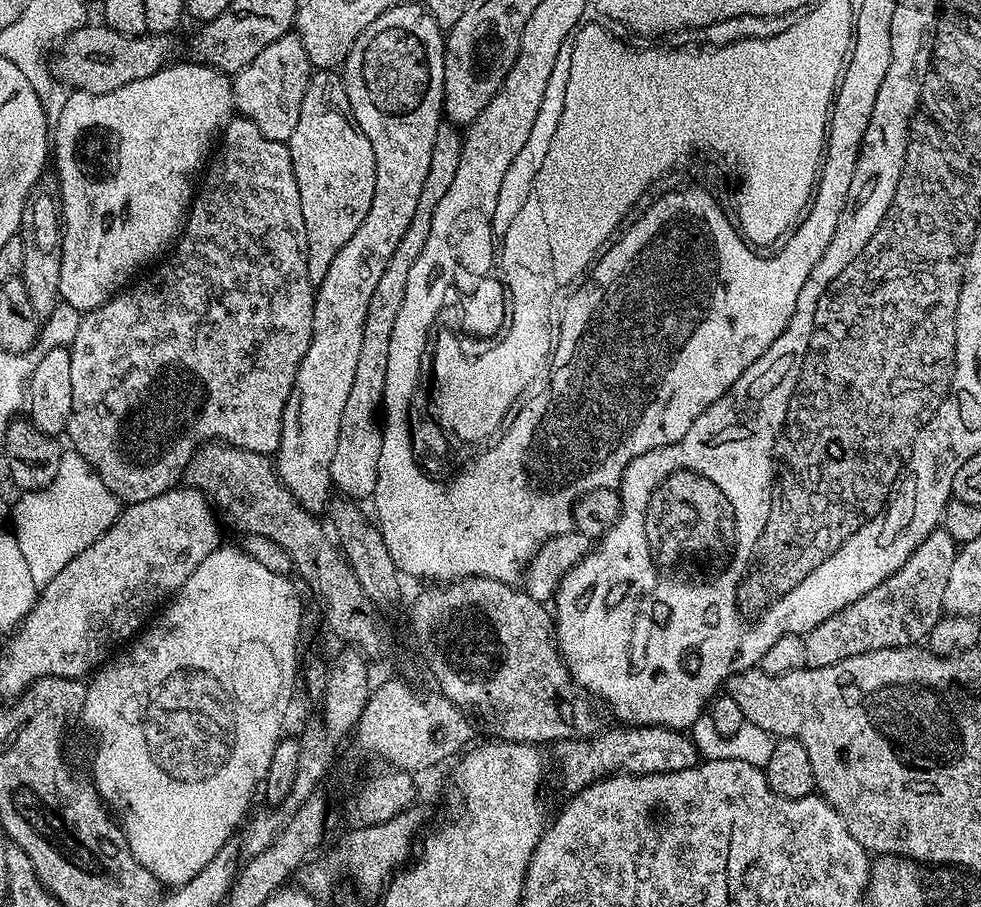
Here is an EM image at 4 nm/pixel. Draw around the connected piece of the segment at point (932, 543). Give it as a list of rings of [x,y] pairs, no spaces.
[[[937,526],[930,535],[919,544],[910,554],[910,558],[886,582],[874,586],[870,594],[862,594],[858,602],[850,602],[842,610],[830,614],[824,622],[814,626],[803,637],[806,650],[805,665],[810,668],[822,666],[834,666],[834,662],[842,662],[846,658],[854,658],[854,654],[866,654],[870,650],[882,650],[883,648],[901,648],[907,644],[919,645],[927,637],[930,629],[940,621],[944,603],[942,594],[946,594],[946,582],[950,579],[950,566],[954,566],[954,558],[958,551],[958,545],[954,538],[942,526]]]

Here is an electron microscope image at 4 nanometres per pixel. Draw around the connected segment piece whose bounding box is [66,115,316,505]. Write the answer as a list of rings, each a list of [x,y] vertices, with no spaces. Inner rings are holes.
[[[237,115],[229,119],[222,129],[218,147],[207,161],[206,171],[195,189],[186,212],[183,233],[176,241],[171,255],[160,263],[155,265],[157,268],[153,276],[148,276],[145,280],[137,279],[102,306],[83,313],[78,320],[78,334],[74,334],[74,342],[70,346],[72,413],[68,419],[66,436],[72,439],[71,447],[74,451],[86,458],[102,482],[106,482],[108,489],[125,505],[146,502],[146,498],[154,498],[169,488],[177,487],[188,471],[192,455],[200,449],[201,444],[223,442],[234,448],[261,452],[266,457],[271,457],[280,448],[282,414],[292,393],[298,366],[312,341],[316,305],[314,285],[308,277],[308,247],[306,222],[302,222],[302,198],[298,198],[298,182],[294,178],[294,166],[290,162],[287,143],[266,138],[266,134],[262,134],[262,130],[258,130],[258,126],[254,126],[254,122],[245,116]]]

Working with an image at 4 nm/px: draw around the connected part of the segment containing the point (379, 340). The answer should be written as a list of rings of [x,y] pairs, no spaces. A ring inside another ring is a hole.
[[[451,122],[440,123],[434,150],[430,154],[430,174],[426,174],[426,182],[422,182],[422,194],[418,197],[418,210],[414,210],[414,218],[410,218],[410,226],[406,226],[402,242],[398,242],[394,254],[390,254],[390,262],[386,270],[382,270],[374,298],[370,298],[366,326],[362,330],[362,351],[358,353],[358,370],[354,370],[354,386],[350,386],[350,398],[346,398],[346,410],[342,410],[338,450],[334,450],[332,463],[332,483],[341,497],[363,501],[363,496],[364,499],[371,497],[378,482],[378,458],[382,454],[384,437],[382,405],[386,386],[386,358],[390,358],[390,334],[394,334],[394,318],[398,318],[398,306],[402,306],[402,298],[406,298],[406,278],[410,278],[410,266],[418,262],[426,246],[426,238],[430,238],[434,210],[438,202],[442,202],[446,190],[450,190],[454,174],[458,174],[458,162],[462,158],[463,149],[461,129]]]

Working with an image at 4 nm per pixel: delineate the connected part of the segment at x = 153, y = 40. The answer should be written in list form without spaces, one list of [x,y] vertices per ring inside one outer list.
[[[88,22],[59,41],[60,57],[56,64],[54,60],[56,79],[72,90],[110,94],[110,90],[118,90],[118,86],[150,78],[150,74],[165,67],[173,59],[171,56],[176,48],[176,38],[166,32],[127,36],[103,22]]]

